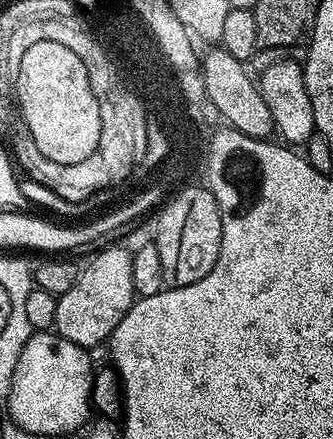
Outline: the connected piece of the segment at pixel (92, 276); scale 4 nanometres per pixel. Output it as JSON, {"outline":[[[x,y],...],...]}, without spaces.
{"outline":[[[103,249],[87,266],[80,268],[77,283],[59,297],[54,332],[85,350],[94,350],[94,345],[102,341],[104,344],[110,338],[136,300],[131,253],[123,249]]]}

